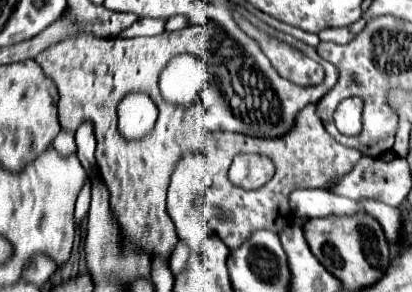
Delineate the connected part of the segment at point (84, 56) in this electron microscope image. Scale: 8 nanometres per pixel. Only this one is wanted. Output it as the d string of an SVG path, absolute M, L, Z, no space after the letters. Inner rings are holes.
M189 25L181 31L135 39L95 39L81 33L45 49L35 57L45 75L51 77L59 89L61 127L73 133L83 121L93 121L97 137L97 169L111 191L114 216L123 229L126 241L150 257L161 255L169 259L177 243L177 235L193 237L193 229L197 229L202 236L215 234L229 249L235 249L247 241L251 231L275 229L279 201L285 203L291 191L317 189L321 185L327 187L331 181L349 173L362 157L359 150L339 145L327 133L316 114L316 104L307 105L295 117L295 125L287 131L287 135L267 139L247 137L243 133L231 133L225 129L207 129L209 123L215 125L215 121L223 117L223 109L219 109L219 99L215 95L213 101L205 99L205 103L201 103L198 96L188 108L165 103L159 91L161 69L173 55L193 54L191 46L199 43L196 40L197 32L203 31L211 31L209 25ZM133 91L151 95L151 99L157 103L159 114L151 133L147 133L143 139L127 141L117 131L115 109L117 103ZM153 133L159 133L159 141L151 141ZM237 153L261 153L271 157L277 167L275 177L257 191L235 187L229 181L227 171ZM213 209L223 211L229 215L229 219L217 219ZM175 227L179 229L177 233Z

